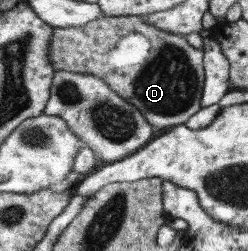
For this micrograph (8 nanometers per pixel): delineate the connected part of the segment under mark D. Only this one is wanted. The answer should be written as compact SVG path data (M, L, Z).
M142 16L107 17L79 27L52 28L48 61L54 70L82 72L102 78L110 89L140 111L148 124L158 129L184 124L200 110L203 88L203 51L188 45L182 35L160 31L142 20Z

